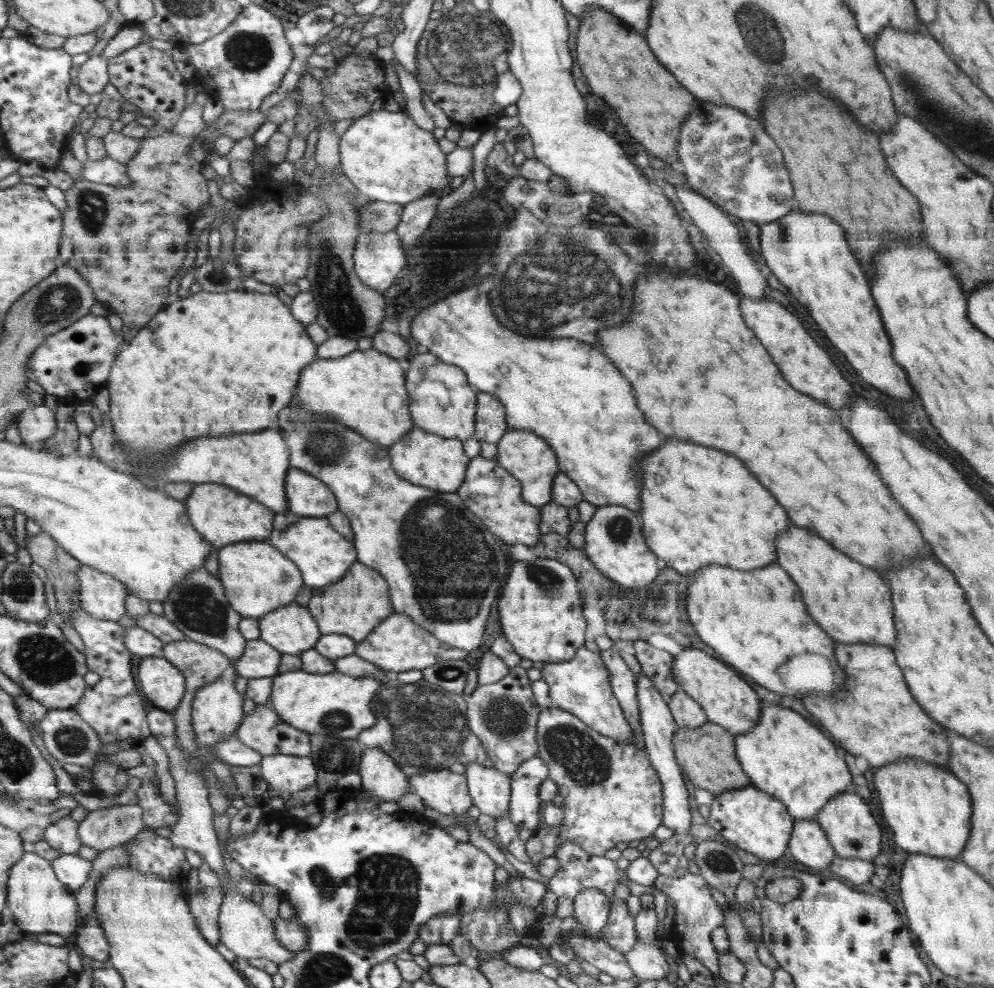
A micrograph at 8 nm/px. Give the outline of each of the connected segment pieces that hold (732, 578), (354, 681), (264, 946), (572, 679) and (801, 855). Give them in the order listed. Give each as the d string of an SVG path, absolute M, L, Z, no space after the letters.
M720 564L708 565L686 575L686 580L686 612L700 639L716 650L722 661L732 664L732 668L756 680L760 686L784 694L786 687L778 668L798 654L822 654L836 666L832 640L808 616L798 586L780 566L739 571L722 568Z
M296 669L272 677L272 692L268 703L279 711L280 717L296 729L308 731L308 734L319 734L338 739L357 740L359 734L376 723L376 716L370 710L370 702L380 688L382 682L374 677L354 677L332 671L330 673L314 673L304 669Z
M235 886L226 894L221 911L221 940L235 953L237 958L266 958L278 964L294 958L294 951L288 950L275 934L275 923L262 914L260 906L254 904L254 901L244 900L244 896L235 890Z
M584 647L579 649L576 656L570 660L545 663L541 671L541 679L548 684L550 698L555 702L556 707L576 715L591 726L592 730L608 735L608 738L617 742L631 743L634 731L611 689L610 671L600 652L593 652Z
M795 820L794 826L789 844L792 858L816 870L831 866L838 855L826 831L813 820Z

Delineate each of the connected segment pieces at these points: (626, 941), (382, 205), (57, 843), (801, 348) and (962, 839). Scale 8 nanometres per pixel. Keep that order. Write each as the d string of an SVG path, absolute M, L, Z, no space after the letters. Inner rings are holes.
M625 900L612 902L612 914L608 918L607 926L603 929L604 940L614 950L626 953L638 942L635 932L635 917L632 917Z
M371 200L358 210L358 226L361 232L387 233L400 224L403 206L396 202Z
M66 816L46 828L45 839L63 854L78 854L84 848L81 824Z
M742 298L744 302L744 318L748 318L748 326L760 334L760 342L768 346L768 354L780 362L780 370L784 370L784 378L796 386L796 390L804 390L804 394L812 394L812 398L820 398L820 402L828 402L828 406L840 410L848 394L852 392L850 384L842 378L842 372L832 364L828 354L812 340L812 336L804 330L792 312L788 312L780 302L762 298L762 300L750 300Z
M916 758L892 761L890 766L882 766L870 771L874 790L878 792L884 818L888 821L894 842L908 853L924 853L936 857L958 859L963 856L964 848L971 838L971 814L973 802L970 791L952 775L948 769L937 764L927 763Z

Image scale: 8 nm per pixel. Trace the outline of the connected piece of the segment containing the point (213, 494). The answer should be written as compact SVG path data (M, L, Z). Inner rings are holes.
M200 484L186 502L196 530L200 530L220 550L241 541L262 540L272 530L274 512L230 486Z

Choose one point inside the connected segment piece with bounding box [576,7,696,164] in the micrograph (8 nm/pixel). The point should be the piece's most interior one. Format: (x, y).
(652, 102)

